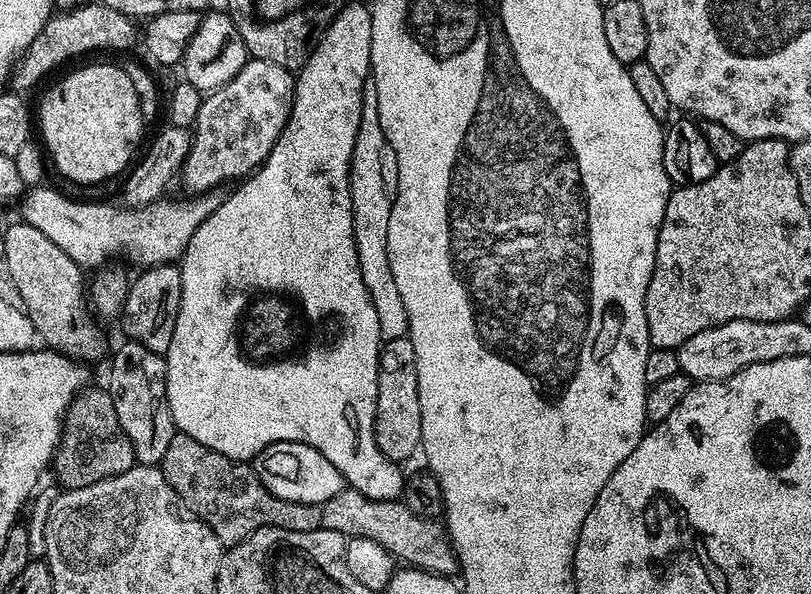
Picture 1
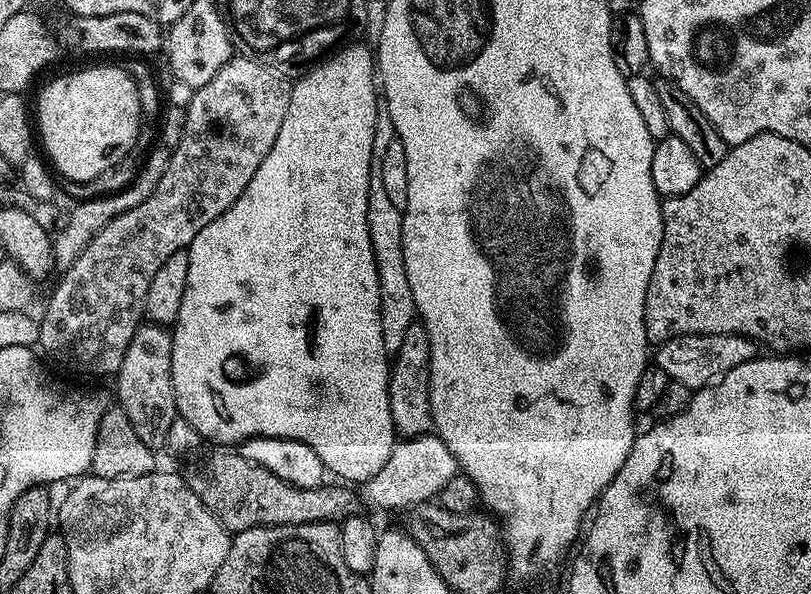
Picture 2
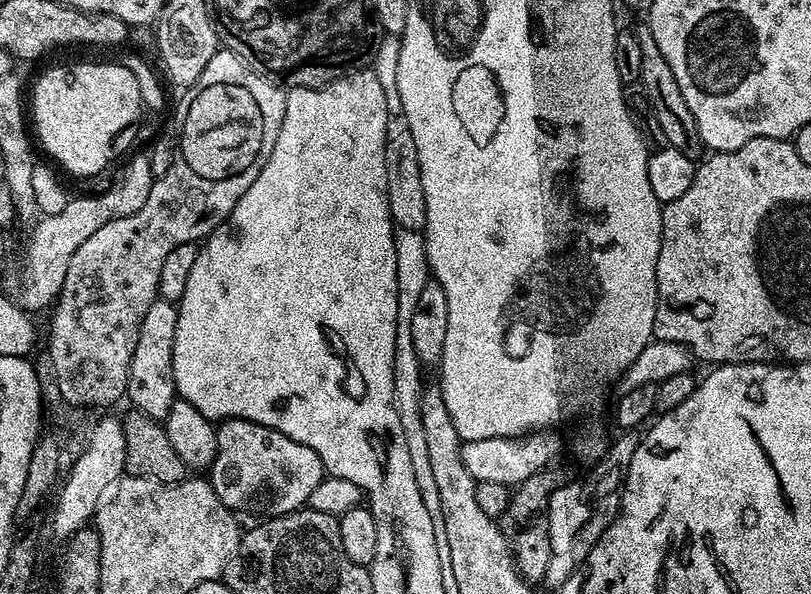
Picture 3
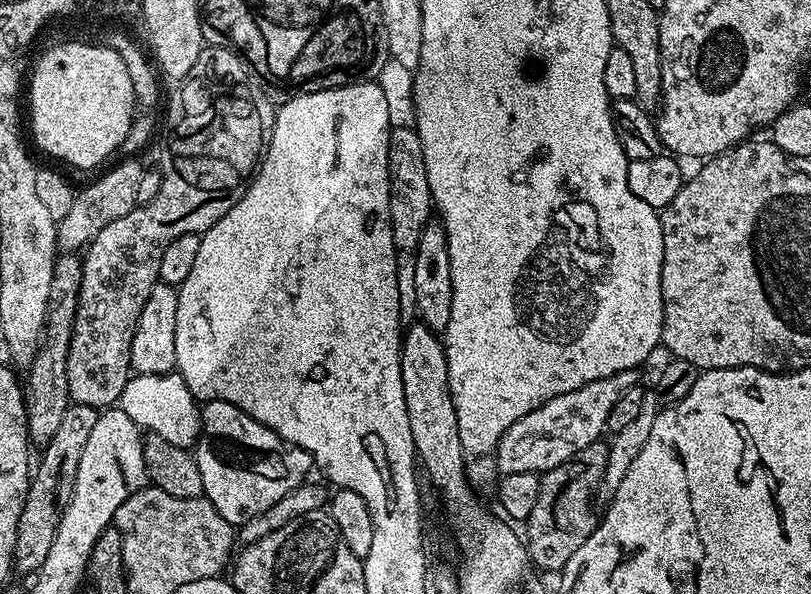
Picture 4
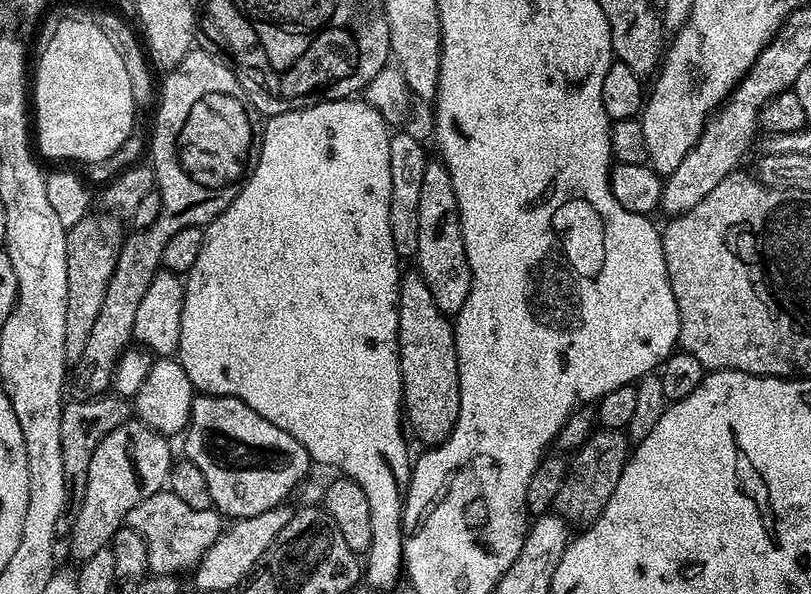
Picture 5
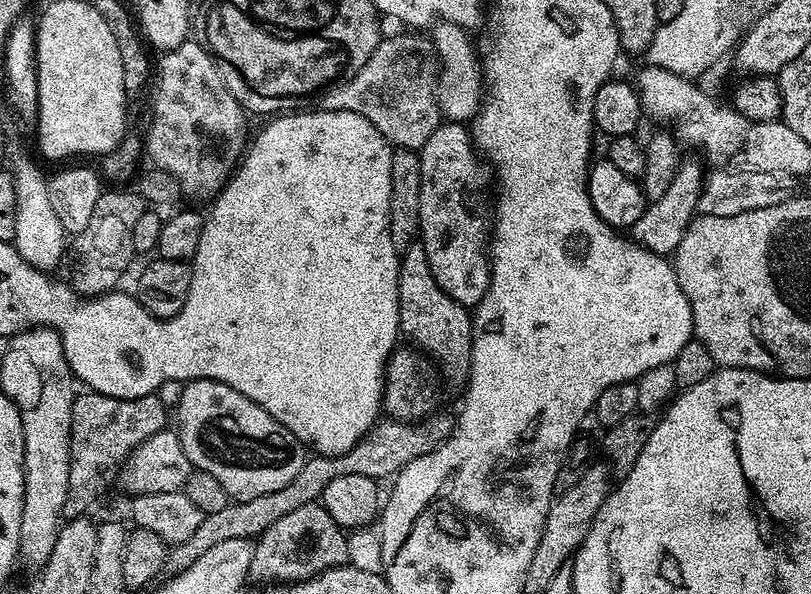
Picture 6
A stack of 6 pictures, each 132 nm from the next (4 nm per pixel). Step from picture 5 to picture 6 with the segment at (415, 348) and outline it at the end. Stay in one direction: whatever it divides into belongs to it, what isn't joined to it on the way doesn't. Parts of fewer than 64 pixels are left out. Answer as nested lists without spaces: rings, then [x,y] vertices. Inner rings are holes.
[[[417,242],[403,252],[400,257],[398,274],[398,314],[400,330],[421,353],[427,354],[435,363],[440,363],[439,371],[452,380],[467,381],[472,365],[472,312],[463,308],[430,274],[430,262],[426,262],[424,245]]]

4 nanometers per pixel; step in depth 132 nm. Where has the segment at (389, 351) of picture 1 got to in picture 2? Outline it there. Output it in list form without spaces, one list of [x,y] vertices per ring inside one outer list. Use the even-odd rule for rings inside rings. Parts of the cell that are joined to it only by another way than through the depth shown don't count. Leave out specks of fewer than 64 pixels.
[[[413,322],[402,337],[402,346],[398,346],[398,350],[391,357],[388,374],[390,414],[397,433],[401,437],[427,436],[433,431],[430,386],[428,385],[429,358],[430,338],[423,324]]]

